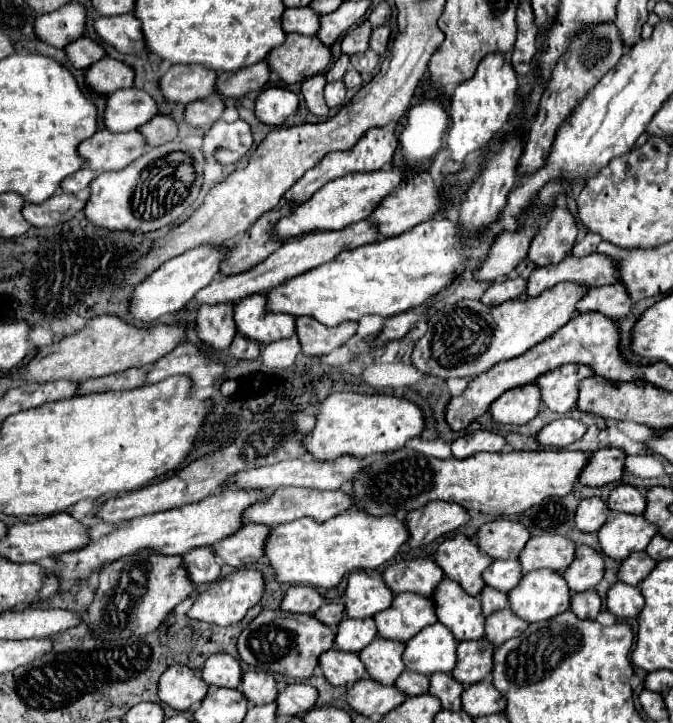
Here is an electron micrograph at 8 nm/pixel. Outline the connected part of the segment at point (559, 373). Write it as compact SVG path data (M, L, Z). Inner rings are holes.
M561 365L555 371L547 371L547 375L537 379L543 407L553 413L567 413L577 403L579 381L593 375L595 373L583 365Z

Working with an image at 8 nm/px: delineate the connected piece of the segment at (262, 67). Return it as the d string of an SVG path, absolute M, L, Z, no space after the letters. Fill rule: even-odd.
M263 59L255 63L255 67L243 67L243 71L233 71L231 75L219 75L217 93L227 99L239 99L241 95L261 91L271 77L269 63Z

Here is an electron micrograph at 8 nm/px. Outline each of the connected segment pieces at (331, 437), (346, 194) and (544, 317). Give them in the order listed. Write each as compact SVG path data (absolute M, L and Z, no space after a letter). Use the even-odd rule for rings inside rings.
M333 393L319 403L315 417L317 423L303 437L303 447L317 461L335 461L337 457L351 455L368 465L374 461L373 453L397 451L423 431L423 411L415 403L393 395Z
M387 169L387 171L375 171L375 173L353 173L343 179L335 179L327 183L327 187L319 189L307 203L295 207L289 215L281 217L279 223L273 227L273 235L281 241L293 239L303 233L313 231L337 231L343 229L355 221L367 219L377 203L385 199L395 187L399 187L403 181L403 169Z
M559 283L535 299L515 299L503 305L485 307L481 301L457 301L439 305L427 319L427 333L417 341L411 363L425 375L439 379L471 377L489 371L493 365L519 357L537 343L549 339L559 327L575 317L575 305L587 289L575 283Z

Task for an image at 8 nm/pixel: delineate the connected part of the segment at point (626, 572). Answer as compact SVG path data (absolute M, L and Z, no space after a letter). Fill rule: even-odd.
M645 551L629 555L629 559L623 561L623 565L619 569L619 581L637 585L651 573L653 567L655 567L655 561L651 561L651 557ZM645 559L647 559L647 569L645 569Z

